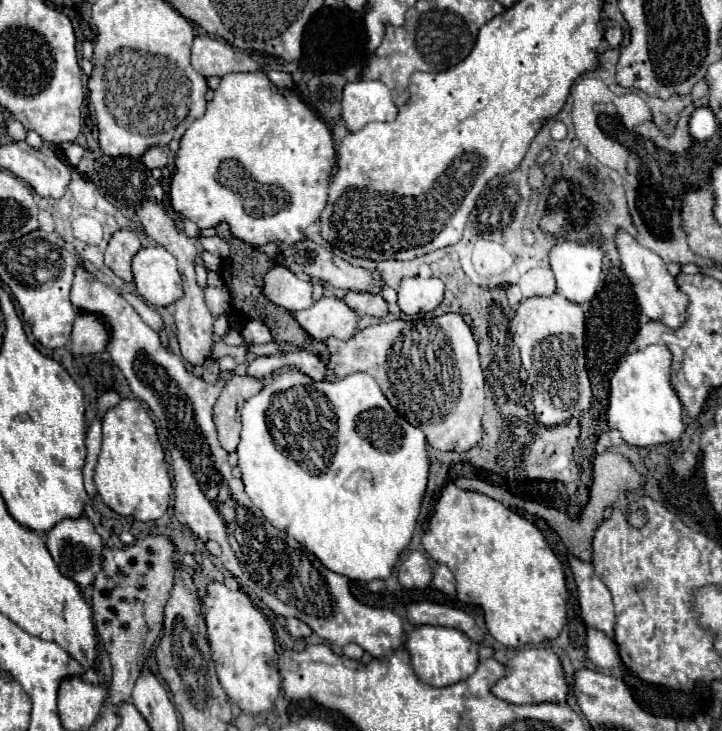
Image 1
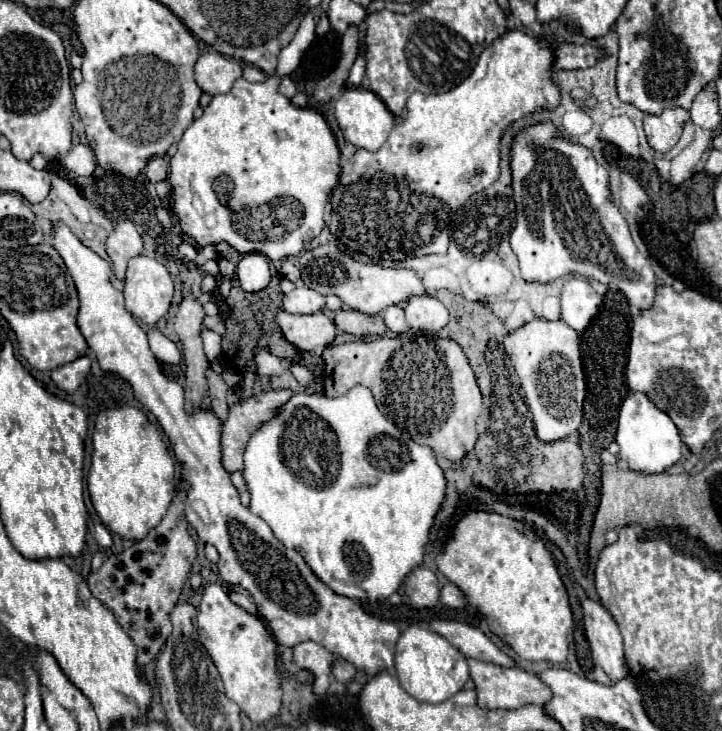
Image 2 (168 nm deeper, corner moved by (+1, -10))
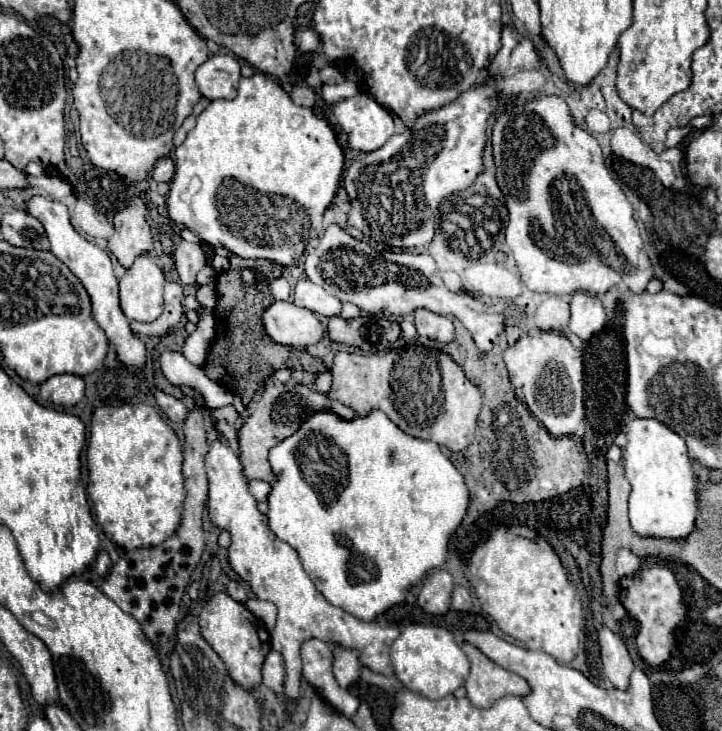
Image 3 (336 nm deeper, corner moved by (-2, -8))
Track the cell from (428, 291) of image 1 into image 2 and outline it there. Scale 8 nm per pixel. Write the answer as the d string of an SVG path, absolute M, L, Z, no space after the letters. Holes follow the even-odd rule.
M411 296L405 304L405 316L407 324L413 330L423 330L423 332L439 332L447 322L449 322L449 312L441 304L437 296Z

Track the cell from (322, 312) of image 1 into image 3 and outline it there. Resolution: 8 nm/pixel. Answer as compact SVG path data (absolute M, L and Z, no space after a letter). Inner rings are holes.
M272 302L262 314L262 324L274 342L298 350L318 344L324 336L318 316L292 302Z

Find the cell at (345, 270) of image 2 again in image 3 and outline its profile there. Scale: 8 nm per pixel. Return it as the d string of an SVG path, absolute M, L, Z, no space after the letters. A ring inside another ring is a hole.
M330 224L318 246L306 254L304 270L310 282L322 286L328 294L334 294L342 302L352 302L360 310L374 316L408 316L418 308L426 308L434 314L454 316L472 334L480 352L488 354L504 332L506 316L502 312L492 314L484 310L484 304L466 292L450 292L434 266L430 254L412 252L380 252L354 236L350 236L338 224Z

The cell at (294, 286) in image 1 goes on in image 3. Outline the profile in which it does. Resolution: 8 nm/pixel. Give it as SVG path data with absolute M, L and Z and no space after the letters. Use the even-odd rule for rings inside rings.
M298 280L292 290L292 302L296 306L308 308L320 316L340 316L342 302L334 296L330 296L322 286L310 282L310 280Z

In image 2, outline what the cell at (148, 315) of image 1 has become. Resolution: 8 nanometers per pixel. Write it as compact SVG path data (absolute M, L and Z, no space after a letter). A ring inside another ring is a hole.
M149 328L147 330L147 338L149 338L151 352L155 354L157 360L161 360L165 364L177 364L181 360L179 348L167 336L163 336L157 328Z

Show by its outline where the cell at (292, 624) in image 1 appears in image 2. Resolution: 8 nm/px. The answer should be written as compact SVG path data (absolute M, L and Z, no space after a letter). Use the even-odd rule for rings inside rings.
M311 640L297 644L293 648L293 654L301 668L307 668L315 674L313 690L325 692L329 686L329 668L331 668L331 662L335 660L335 656L331 652L327 652L321 644L311 642Z

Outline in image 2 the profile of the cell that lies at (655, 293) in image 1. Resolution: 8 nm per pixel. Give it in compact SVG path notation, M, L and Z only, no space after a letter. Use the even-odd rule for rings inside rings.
M551 122L535 124L515 136L511 170L517 202L517 226L511 232L511 248L519 258L519 268L525 280L551 282L559 276L573 272L595 278L605 284L605 274L611 274L617 282L617 288L637 310L653 308L657 294L657 278L649 262L639 254L625 218L611 202L611 194L607 188L607 170L595 162L591 150L561 138Z

